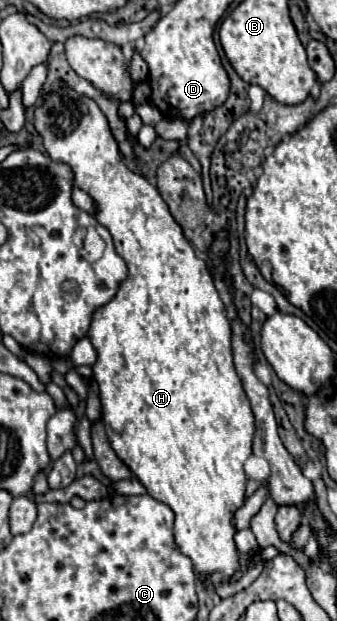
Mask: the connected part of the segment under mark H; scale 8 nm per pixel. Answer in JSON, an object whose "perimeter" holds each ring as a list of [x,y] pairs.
{"perimeter":[[[65,83],[59,85],[59,91],[47,93],[43,103],[37,107],[35,111],[35,129],[43,139],[43,145],[49,153],[51,159],[59,161],[59,163],[67,163],[71,167],[71,171],[75,173],[75,185],[79,189],[83,189],[85,193],[89,193],[97,205],[97,213],[95,219],[107,227],[107,231],[113,237],[115,249],[119,255],[123,255],[127,267],[129,267],[129,277],[121,283],[117,295],[103,305],[101,309],[97,309],[93,313],[91,319],[91,327],[89,327],[89,339],[95,347],[95,351],[99,353],[95,365],[93,365],[93,377],[99,383],[99,391],[101,391],[101,405],[103,405],[103,421],[105,421],[105,431],[109,437],[109,443],[113,447],[113,451],[117,453],[117,457],[133,471],[133,475],[143,483],[143,487],[147,489],[147,493],[165,503],[167,507],[171,507],[171,511],[175,513],[175,543],[179,547],[179,551],[183,555],[187,555],[193,561],[193,569],[195,575],[201,579],[209,579],[213,573],[221,573],[223,581],[231,581],[233,575],[239,569],[239,551],[237,545],[233,541],[237,529],[233,525],[233,515],[235,511],[245,503],[245,485],[247,485],[247,477],[243,471],[243,463],[247,461],[247,457],[253,453],[253,437],[255,437],[255,417],[249,405],[249,399],[243,391],[243,385],[237,377],[235,365],[233,365],[233,355],[231,355],[231,327],[229,327],[229,319],[227,319],[227,311],[225,305],[215,289],[213,277],[207,269],[207,263],[197,259],[191,243],[183,237],[181,227],[175,223],[175,219],[169,215],[169,209],[165,207],[165,201],[161,199],[157,187],[153,187],[143,175],[135,175],[133,171],[129,171],[125,167],[125,163],[121,161],[117,143],[109,131],[107,119],[101,113],[101,109],[97,107],[97,103],[89,97],[81,97],[77,95],[73,89],[69,89]]]}

